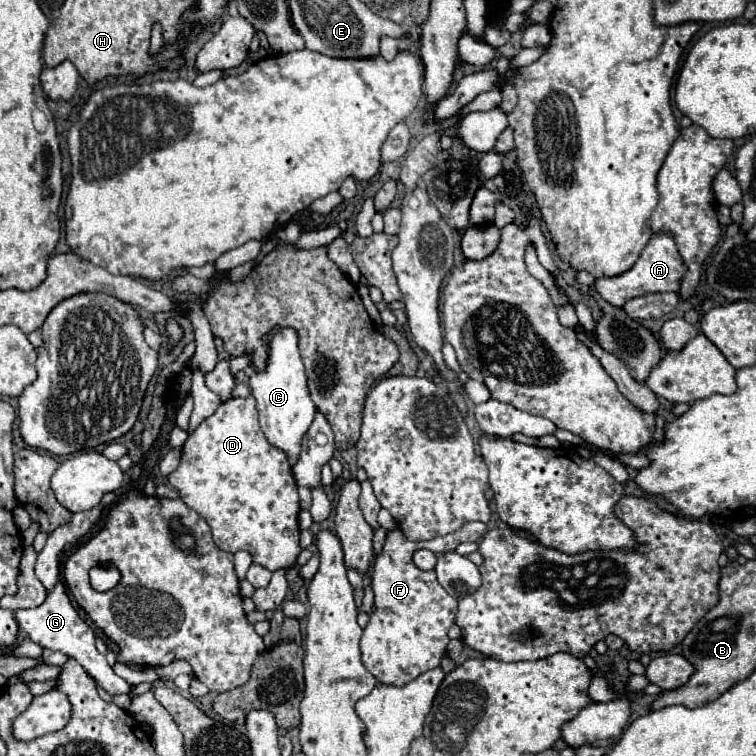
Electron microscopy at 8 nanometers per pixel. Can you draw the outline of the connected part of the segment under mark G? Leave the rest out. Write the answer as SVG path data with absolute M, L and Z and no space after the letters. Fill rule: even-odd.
M62 581L56 583L56 587L52 591L46 593L46 599L42 605L38 607L32 607L32 609L20 609L16 611L16 621L20 625L22 631L26 631L26 635L38 643L40 647L46 647L46 649L54 649L54 651L62 651L70 657L74 657L86 671L92 679L96 679L96 683L110 695L120 695L120 693L128 693L130 691L130 685L118 677L112 667L108 665L106 657L102 653L98 653L96 649L96 633L92 631L92 627L78 615L78 611L74 609L68 593L66 593L66 587Z

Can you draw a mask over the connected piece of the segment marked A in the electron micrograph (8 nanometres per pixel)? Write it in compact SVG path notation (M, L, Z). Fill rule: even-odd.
M658 231L652 235L652 239L648 241L648 245L644 247L640 259L636 261L636 265L618 275L618 277L604 277L604 279L598 279L594 285L596 285L596 291L614 307L622 307L626 301L634 299L634 297L640 297L640 295L648 295L648 293L664 293L664 291L678 291L680 289L680 283L682 283L682 277L686 275L686 265L678 253L678 247L676 247L676 241L674 237L668 233L668 231Z

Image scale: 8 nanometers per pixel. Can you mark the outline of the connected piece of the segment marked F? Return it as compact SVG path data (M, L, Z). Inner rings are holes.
M480 521L466 523L462 529L444 537L421 542L408 541L400 529L388 531L384 551L376 557L372 567L374 607L360 641L362 663L378 683L404 687L418 675L438 667L450 641L448 629L454 625L456 599L448 595L436 581L434 571L422 571L412 563L412 553L416 549L427 549L435 553L454 551L458 543L480 541L484 533L486 523Z

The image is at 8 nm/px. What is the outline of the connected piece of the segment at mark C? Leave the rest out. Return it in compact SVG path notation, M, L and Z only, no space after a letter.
M284 327L280 333L276 333L270 339L268 347L268 361L266 367L254 375L250 375L250 389L258 403L260 411L260 425L264 429L264 435L272 445L282 449L288 455L290 465L294 465L300 457L300 441L304 433L308 431L308 425L312 425L312 417L316 413L316 407L310 399L304 363L298 353L298 333L292 327Z

